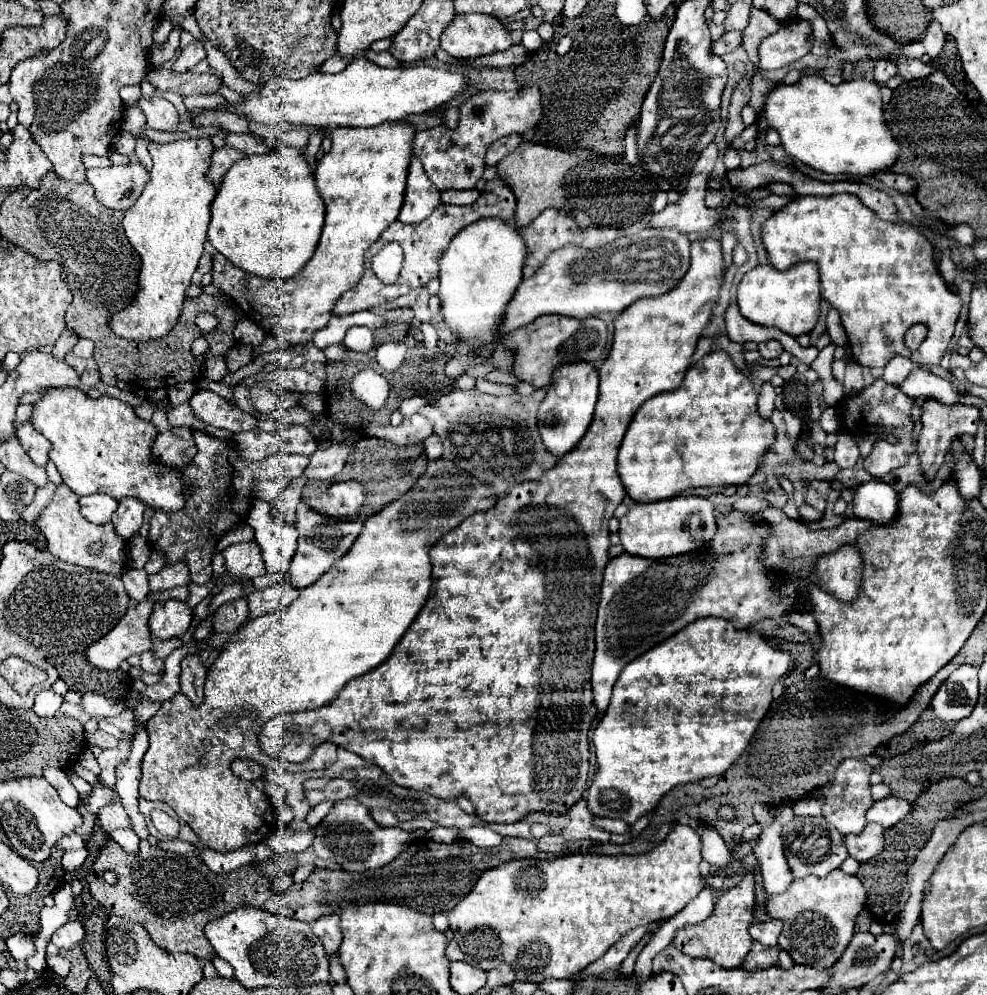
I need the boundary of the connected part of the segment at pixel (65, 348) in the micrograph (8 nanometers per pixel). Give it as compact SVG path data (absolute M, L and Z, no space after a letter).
M65 329L65 333L61 333L61 337L57 339L57 343L53 347L53 355L59 357L59 359L63 359L73 349L75 343L77 343L77 335L71 329Z

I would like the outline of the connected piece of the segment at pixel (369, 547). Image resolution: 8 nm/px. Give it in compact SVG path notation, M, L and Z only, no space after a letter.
M437 459L437 461L429 461L429 465L427 465L427 471L423 473L423 477L413 485L413 489L411 491L407 491L401 499L397 499L397 501L393 501L393 503L389 503L387 507L383 507L379 513L375 513L375 515L371 515L367 521L365 521L365 525L363 525L363 531L361 531L361 535L357 537L357 541L353 543L353 547L349 549L349 553L345 555L345 559L341 559L337 565L333 565L331 569L329 569L329 573L325 573L323 577L319 577L313 585L309 585L309 587L305 587L303 591L301 591L301 595L289 605L289 607L285 607L285 609L275 609L275 611L271 611L271 613L265 613L265 615L261 615L261 617L257 617L257 619L251 619L251 621L247 621L241 629L237 629L231 637L229 637L229 641L223 645L223 651L221 651L221 655L215 659L215 663L209 667L209 671L207 671L207 679L205 679L205 701L203 701L203 705L201 707L193 707L191 705L191 701L183 695L183 693L177 693L175 697L171 697L171 699L167 699L167 701L163 701L161 705L161 709L157 711L157 715L153 715L149 721L147 721L147 731L149 731L149 749L147 749L147 753L145 753L145 757L143 757L143 763L141 763L141 781L139 781L139 795L141 797L145 797L145 799L151 799L151 801L163 801L163 803L167 803L197 835L199 835L199 839L209 847L209 849L213 849L213 851L219 851L219 853L227 853L227 851L235 851L235 849L239 849L239 847L243 847L243 845L253 845L253 843L261 843L261 841L265 841L269 835L273 835L275 831L277 831L277 819L275 819L275 807L271 805L271 801L269 801L269 797L263 793L263 791L259 791L253 783L247 783L247 781L243 781L243 779L239 779L239 777L235 777L235 773L231 771L231 763L235 761L235 759L249 759L249 761L255 761L255 729L259 729L261 725L265 725L269 719L277 717L277 715L285 715L285 713L293 713L293 711L305 711L305 709L319 709L319 707L323 707L323 705L327 705L329 701L333 701L337 695L339 695L339 689L347 683L347 681L351 681L351 679L355 679L355 677L359 677L359 675L363 675L363 673L367 673L367 671L371 671L371 669L375 669L379 663L383 663L387 657L389 657L389 653L393 651L393 647L397 645L397 641L403 637L403 633L407 631L407 627L413 623L413 619L417 617L417 613L419 613L419 609L423 607L423 603L425 603L425 599L427 599L427 595L429 595L429 589L431 589L431 565L429 565L429 549L447 533L447 531L451 531L453 527L457 527L463 519L467 519L469 515L473 515L473 513L477 513L477 511L485 511L485 509L489 509L489 507L493 507L495 505L495 495L481 483L481 481L477 481L477 479L473 479L473 477L469 477L467 473L463 473L461 469L457 469L451 461L445 461L445 459Z

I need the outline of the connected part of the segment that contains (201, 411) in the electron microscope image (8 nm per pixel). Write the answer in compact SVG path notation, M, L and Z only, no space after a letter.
M209 389L197 391L189 403L193 407L193 413L213 427L221 427L231 433L257 429L257 419L251 413L245 413Z

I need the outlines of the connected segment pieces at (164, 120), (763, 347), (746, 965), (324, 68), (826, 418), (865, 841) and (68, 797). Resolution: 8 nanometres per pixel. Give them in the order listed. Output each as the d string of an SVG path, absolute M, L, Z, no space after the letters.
M163 97L153 99L139 99L139 107L147 117L147 127L155 131L175 131L179 125L179 113L177 109Z
M763 341L759 343L759 353L763 359L777 359L783 353L783 345L779 341Z
M757 941L753 943L753 949L749 951L749 955L745 957L743 961L743 969L747 971L757 971L757 969L767 969L771 965L777 965L777 955L779 955L779 945L775 947L765 947L765 945L759 945Z
M334 55L317 70L317 72L323 74L335 74L343 71L351 63L354 57L343 57L339 55Z
M827 407L827 409L823 409L823 413L821 413L821 419L819 419L819 425L823 427L823 431L825 433L835 433L837 429L839 429L839 413L837 413L837 409L835 407Z
M867 823L863 833L845 835L845 847L849 855L859 863L877 859L883 851L883 827L877 823Z
M45 767L43 769L43 777L57 789L57 793L61 795L61 799L67 805L71 805L71 807L79 805L79 793L71 785L71 781L67 779L67 775L65 775L63 769L59 769L59 767Z

